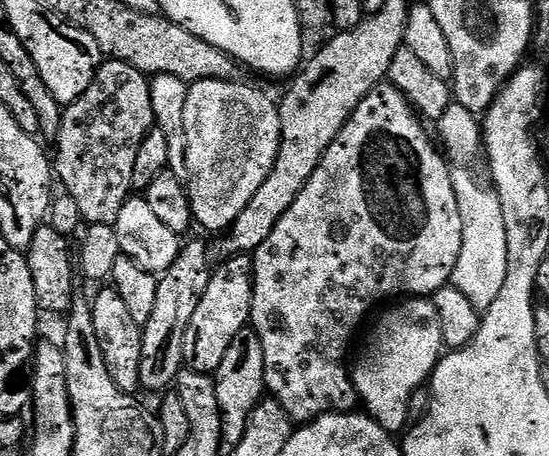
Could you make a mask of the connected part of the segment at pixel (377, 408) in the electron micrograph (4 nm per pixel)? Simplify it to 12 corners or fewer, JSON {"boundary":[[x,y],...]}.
{"boundary":[[430,298],[391,305],[353,363],[365,413],[398,436],[443,357]]}

